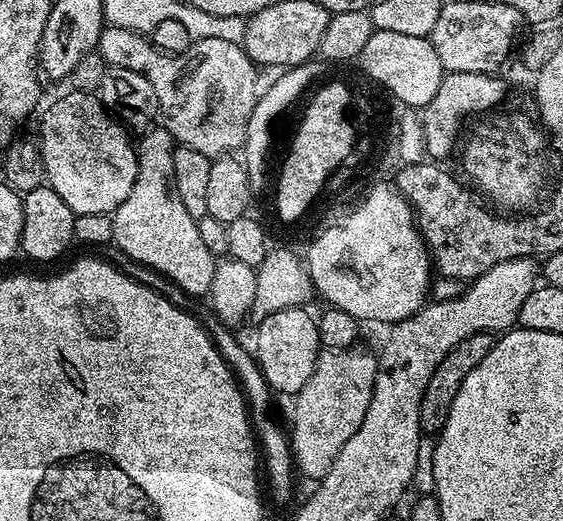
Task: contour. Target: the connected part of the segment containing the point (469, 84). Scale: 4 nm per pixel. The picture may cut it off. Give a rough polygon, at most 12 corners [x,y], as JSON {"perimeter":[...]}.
{"perimeter":[[445,72],[420,109],[424,155],[445,162],[468,116],[507,84],[492,72]]}

